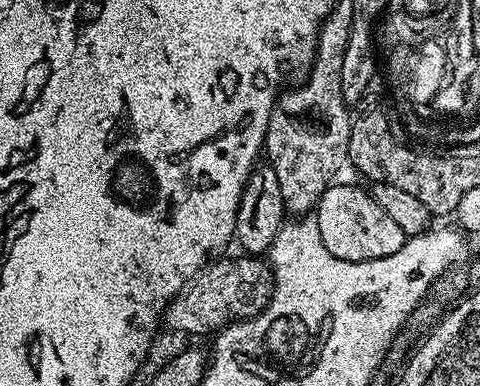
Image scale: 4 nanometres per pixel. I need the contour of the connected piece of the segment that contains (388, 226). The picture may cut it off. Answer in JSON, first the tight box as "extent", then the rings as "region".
{"extent":[316,183,407,261],"region":[[[335,183],[322,192],[318,200],[316,216],[320,227],[320,239],[336,259],[367,261],[384,259],[384,255],[396,255],[404,247],[407,235],[400,226],[376,204],[365,188]]]}

